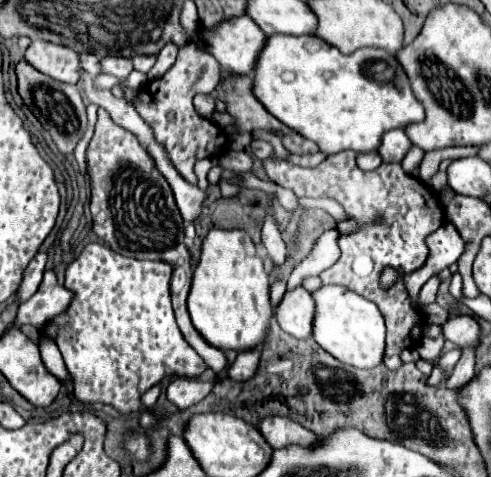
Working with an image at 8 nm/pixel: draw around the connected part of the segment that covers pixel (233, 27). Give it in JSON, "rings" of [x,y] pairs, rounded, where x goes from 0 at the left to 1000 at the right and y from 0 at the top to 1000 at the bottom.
{"rings":[[[485,34],[485,38],[456,42],[448,55],[432,59],[424,67],[411,67],[407,59],[399,59],[399,67],[395,67],[399,96],[428,109],[452,143],[468,143],[485,159],[517,155],[521,117],[530,117],[530,101],[538,96],[538,84],[546,84],[546,75],[530,63],[530,55],[509,34]]]}

